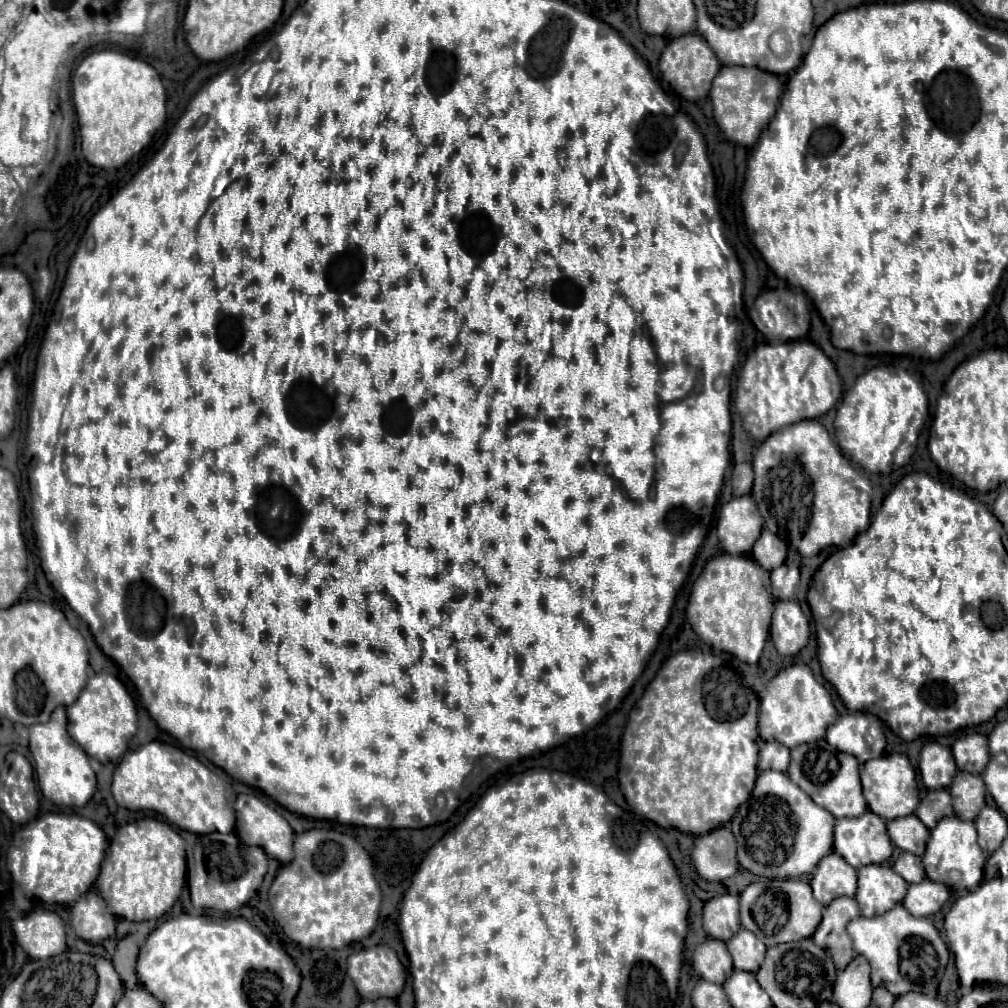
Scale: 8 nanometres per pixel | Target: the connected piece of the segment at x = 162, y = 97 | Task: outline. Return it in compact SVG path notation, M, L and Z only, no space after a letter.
M100 50L86 56L74 72L72 86L82 154L96 168L122 168L150 144L166 120L166 90L158 72L150 64L122 52Z

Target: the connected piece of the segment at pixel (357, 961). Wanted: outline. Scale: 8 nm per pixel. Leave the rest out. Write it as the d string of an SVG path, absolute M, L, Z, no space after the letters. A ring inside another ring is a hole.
M386 944L352 954L348 958L348 976L362 1000L378 1000L382 996L398 998L406 984L404 966Z

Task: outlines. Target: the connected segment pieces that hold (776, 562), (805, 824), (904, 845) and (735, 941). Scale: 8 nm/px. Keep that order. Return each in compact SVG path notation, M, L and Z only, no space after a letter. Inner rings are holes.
M762 530L762 536L756 540L754 550L752 550L754 560L766 568L766 570L774 570L778 566L782 566L784 558L786 558L786 542L780 540L778 536L774 536L772 532Z
M766 770L758 774L750 798L736 810L730 828L738 842L738 862L756 876L798 878L812 874L822 856L832 852L836 818L822 806L814 804L788 774Z
M910 814L898 820L890 820L888 824L888 834L894 846L912 852L916 856L922 856L926 850L926 842L930 836L930 830L918 820L918 816Z
M740 928L728 942L728 952L732 954L734 968L746 970L746 972L756 972L764 960L766 946L746 928Z

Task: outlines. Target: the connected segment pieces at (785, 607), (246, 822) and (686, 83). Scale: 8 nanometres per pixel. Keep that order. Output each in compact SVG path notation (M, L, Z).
M780 600L776 602L776 610L772 616L770 638L782 656L796 656L806 644L810 636L810 622L802 612L796 600Z
M240 794L236 804L236 836L248 844L248 846L260 846L270 858L276 858L282 864L292 862L294 850L292 850L292 840L294 840L294 830L290 824L270 806L266 806L260 798L250 796L250 794Z
M686 34L686 36L674 38L660 56L662 80L666 80L682 98L690 102L698 102L708 96L712 80L718 74L718 70L720 70L720 62L700 34Z

